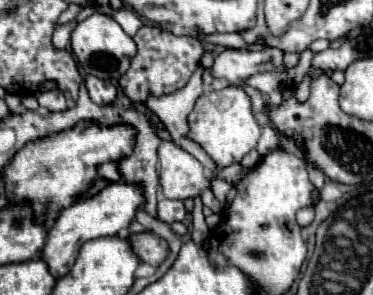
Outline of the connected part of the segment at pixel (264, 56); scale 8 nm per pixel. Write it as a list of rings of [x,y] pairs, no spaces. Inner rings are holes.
[[[227,48],[217,54],[211,72],[215,78],[237,82],[247,80],[253,74],[275,70],[281,64],[283,64],[283,52],[279,48],[263,48],[263,50]]]

